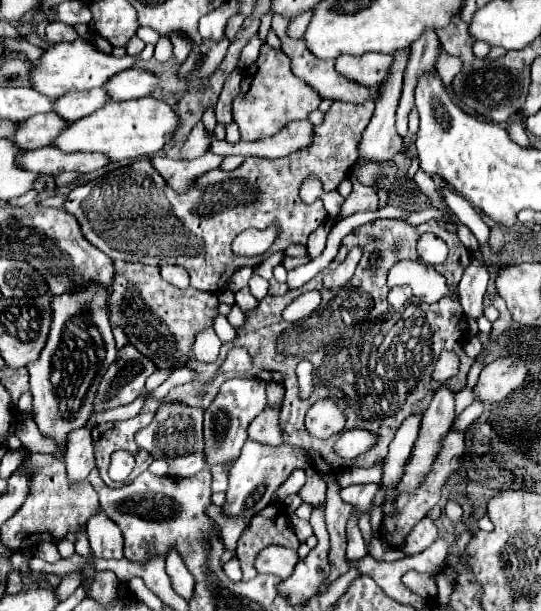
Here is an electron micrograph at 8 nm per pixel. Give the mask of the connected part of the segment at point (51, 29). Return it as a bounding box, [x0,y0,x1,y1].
[47,22,77,42]

